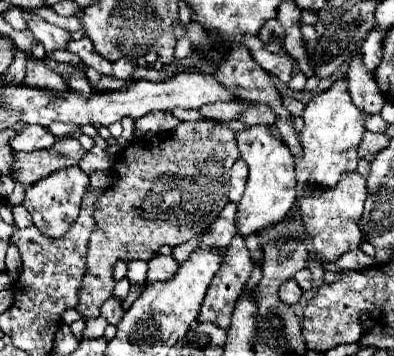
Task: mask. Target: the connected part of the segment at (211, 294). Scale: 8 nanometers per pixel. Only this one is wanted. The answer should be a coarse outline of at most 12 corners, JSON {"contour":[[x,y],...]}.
{"contour":[[234,236],[210,282],[198,320],[228,328],[252,272]]}

